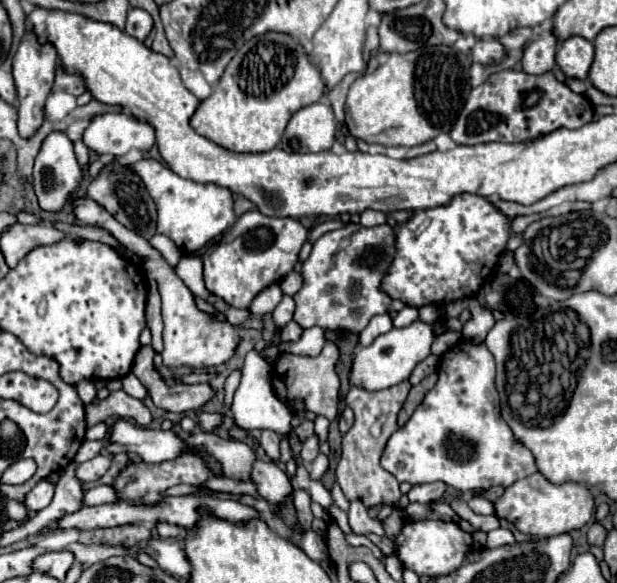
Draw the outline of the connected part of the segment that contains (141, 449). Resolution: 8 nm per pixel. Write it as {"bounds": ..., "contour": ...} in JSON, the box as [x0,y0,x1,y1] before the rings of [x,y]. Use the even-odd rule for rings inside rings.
{"bounds":[101,419,187,463],"contour":[[[117,419],[111,425],[109,445],[101,453],[105,455],[133,453],[147,463],[161,463],[175,459],[177,455],[181,455],[183,449],[187,447],[183,447],[181,439],[173,431],[145,429],[125,419]]]}

